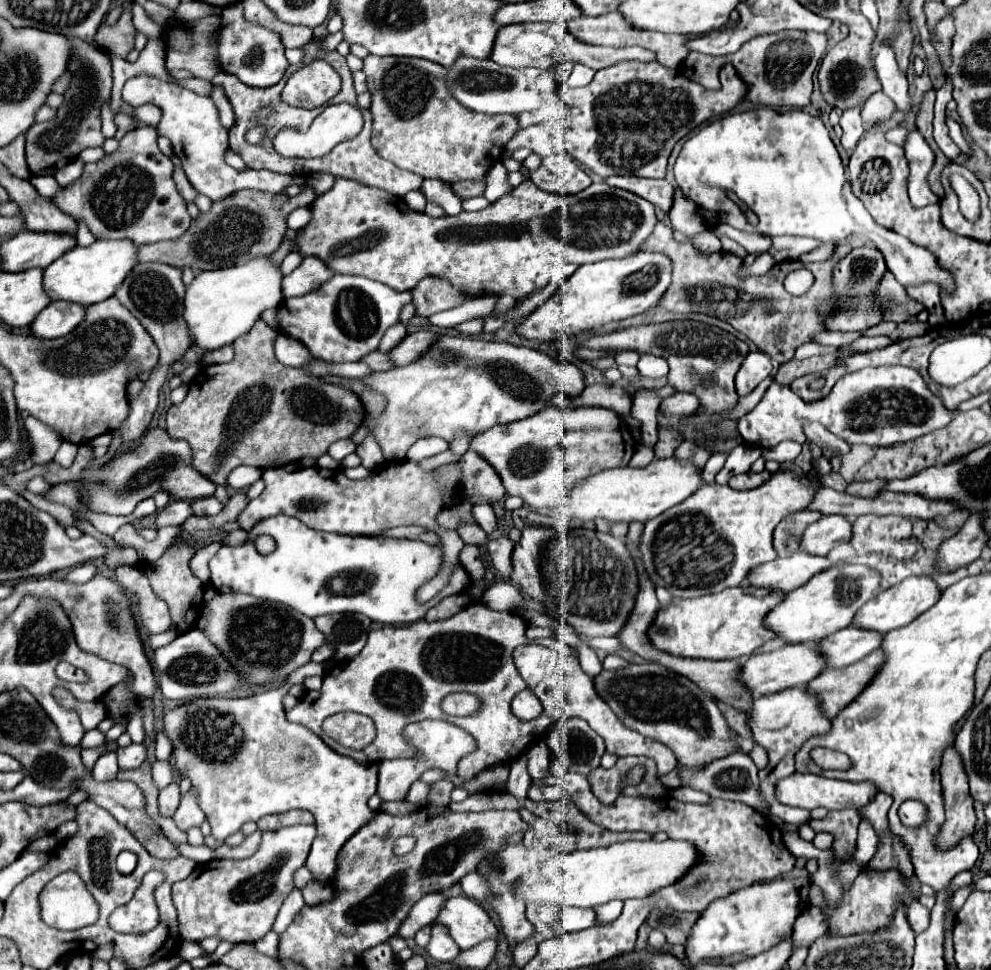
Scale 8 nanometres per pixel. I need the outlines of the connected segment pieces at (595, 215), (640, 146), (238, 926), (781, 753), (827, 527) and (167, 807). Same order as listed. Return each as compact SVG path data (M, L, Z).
M337 178L335 186L327 194L315 198L315 202L311 204L311 212L313 218L305 226L305 234L303 230L299 230L297 234L297 250L303 256L321 258L339 274L365 276L369 280L387 284L397 292L413 290L419 280L437 276L445 278L451 286L469 296L509 294L517 300L523 300L531 292L543 288L541 270L545 270L545 264L549 260L581 266L605 258L633 256L643 248L645 240L653 234L655 224L659 222L651 202L635 196L633 192L611 188L605 182L595 182L577 194L551 194L539 190L531 180L525 180L513 192L505 194L481 212L461 212L457 216L431 218L423 212L409 210L405 206L405 200L399 196L353 180Z
M617 62L609 68L597 70L595 78L585 88L565 88L563 100L569 106L567 114L567 150L571 156L581 162L585 168L593 170L597 176L643 176L643 178L665 178L667 160L673 146L687 136L693 128L711 120L715 116L727 114L747 96L747 84L737 76L737 70L731 64L725 64L719 72L721 88L707 90L673 70L657 62Z
M303 810L265 816L257 826L259 830L273 832L263 832L261 846L253 856L243 860L211 860L207 864L197 864L185 880L175 882L173 904L179 912L181 936L195 942L209 936L221 936L231 942L253 944L271 932L283 900L295 888L293 874L305 866L315 838L315 826L301 824L313 824L313 816Z
M791 688L777 694L767 694L753 702L753 712L747 720L755 742L769 750L769 766L759 772L761 792L765 794L765 800L771 804L769 814L779 816L789 824L805 824L809 820L809 810L781 806L781 802L775 796L775 786L781 778L787 778L795 772L795 754L803 746L803 742L813 736L821 736L831 728L831 720L825 718L825 714L821 712L821 700L807 688Z
M823 516L801 538L805 552L813 556L827 556L829 550L851 538L851 522L845 516Z
M171 782L167 788L163 788L159 792L159 812L163 816L173 816L175 810L177 810L177 806L179 806L179 800L181 800L179 784Z

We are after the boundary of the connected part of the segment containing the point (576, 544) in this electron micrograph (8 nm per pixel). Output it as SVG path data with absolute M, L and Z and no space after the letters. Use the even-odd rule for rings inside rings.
M527 526L513 550L511 584L521 588L525 596L543 604L547 614L557 616L581 636L617 636L633 612L639 592L639 572L625 544L607 532L577 528L567 534L559 534L553 528Z

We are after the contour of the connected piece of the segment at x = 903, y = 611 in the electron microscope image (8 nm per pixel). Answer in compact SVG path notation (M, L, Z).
M911 576L905 578L903 582L881 590L877 594L877 598L871 598L859 612L855 618L855 626L859 628L867 628L867 630L877 630L877 632L889 632L901 626L907 626L909 622L913 622L919 614L923 614L925 610L929 610L937 600L941 598L941 588L937 586L937 582L929 576Z

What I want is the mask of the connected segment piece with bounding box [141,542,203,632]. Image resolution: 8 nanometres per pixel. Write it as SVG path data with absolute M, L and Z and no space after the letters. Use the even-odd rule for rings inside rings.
M181 542L181 544L173 544L171 548L167 548L167 552L153 564L149 564L151 570L145 570L145 564L141 564L141 570L147 572L153 592L167 602L169 612L171 612L171 620L173 626L171 630L177 632L187 632L195 626L199 614L201 614L201 600L203 600L203 582L191 572L189 568L189 560L191 560L191 546Z

